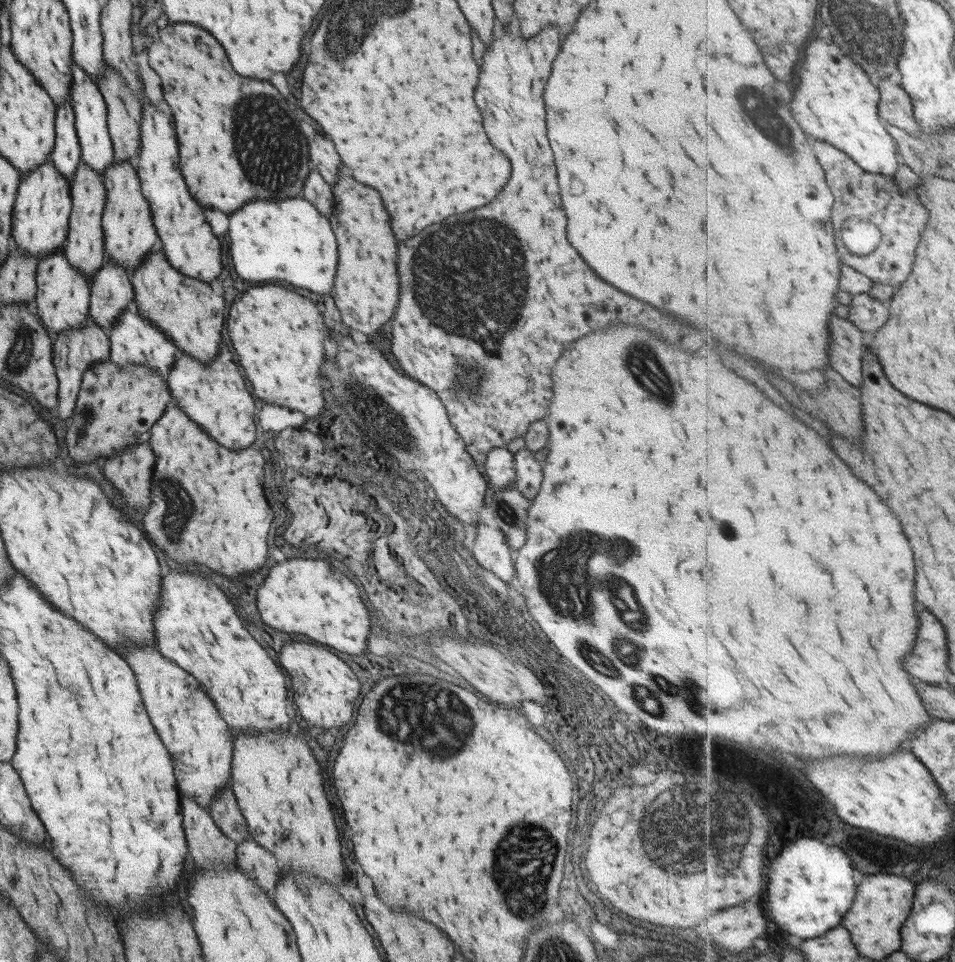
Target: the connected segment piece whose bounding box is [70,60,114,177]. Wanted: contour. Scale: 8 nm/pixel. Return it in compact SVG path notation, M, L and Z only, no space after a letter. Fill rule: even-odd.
M73 60L72 63L71 103L75 114L75 129L79 138L81 162L85 162L98 174L105 174L105 170L113 163L113 145L107 127L107 104L98 84L94 83L82 68Z

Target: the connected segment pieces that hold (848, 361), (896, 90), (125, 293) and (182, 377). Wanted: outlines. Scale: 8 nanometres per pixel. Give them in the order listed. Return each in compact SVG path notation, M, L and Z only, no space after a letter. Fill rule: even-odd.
M832 317L832 366L854 386L864 384L864 357L871 346L866 345L864 330L850 318Z
M886 78L880 83L879 89L883 94L880 114L886 122L912 134L923 131L915 113L914 99L902 82L896 82L895 78Z
M107 258L103 267L93 276L90 282L90 293L89 318L106 332L110 331L122 312L135 300L130 272Z
M224 344L216 362L212 364L199 362L178 349L167 384L172 401L218 444L230 450L244 450L256 440L256 402L250 396L242 374L238 372L232 352Z

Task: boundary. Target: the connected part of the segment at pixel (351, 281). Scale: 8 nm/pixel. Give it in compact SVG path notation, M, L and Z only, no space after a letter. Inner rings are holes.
M340 170L340 180L332 188L332 192L335 205L329 221L334 230L336 242L340 244L338 246L338 270L336 270L336 280L334 280L334 302L342 316L340 326L372 336L385 322L390 320L399 303L400 279L396 270L396 238L392 234L390 218L384 210L380 194L376 194L374 188L368 188L356 182L346 172Z

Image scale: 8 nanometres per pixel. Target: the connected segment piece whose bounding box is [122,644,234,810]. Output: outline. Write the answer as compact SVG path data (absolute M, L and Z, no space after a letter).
M138 644L136 650L122 650L122 658L130 664L130 668L136 674L138 690L144 700L148 718L153 728L157 730L158 736L162 738L166 750L173 760L174 776L176 777L177 789L180 796L191 796L202 808L210 809L213 798L229 784L233 759L233 735L218 714L215 702L203 691L200 683L191 675L188 670L180 668L172 661L168 661L160 654L156 645L154 648L146 644Z

